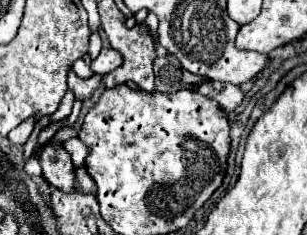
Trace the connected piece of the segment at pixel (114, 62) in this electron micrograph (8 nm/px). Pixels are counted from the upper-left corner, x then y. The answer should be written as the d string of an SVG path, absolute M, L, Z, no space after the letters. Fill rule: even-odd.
M104 47L100 51L100 55L92 61L92 69L98 75L104 75L104 73L110 73L112 69L116 69L120 63L122 63L122 55L118 51L114 51L112 47Z

